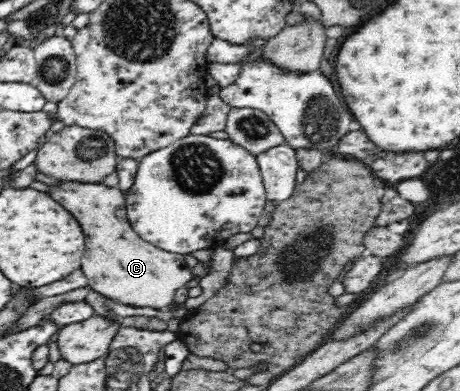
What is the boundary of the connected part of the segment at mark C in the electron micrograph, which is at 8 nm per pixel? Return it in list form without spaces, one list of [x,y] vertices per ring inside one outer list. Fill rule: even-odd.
[[[64,181],[50,189],[52,199],[64,205],[82,225],[86,235],[86,251],[82,255],[82,271],[87,277],[87,285],[96,293],[104,295],[106,299],[114,300],[132,307],[152,307],[162,309],[168,307],[176,295],[176,291],[192,279],[192,268],[186,263],[184,255],[157,248],[142,239],[126,215],[126,198],[124,192],[118,187],[110,187],[104,183],[80,183]]]

